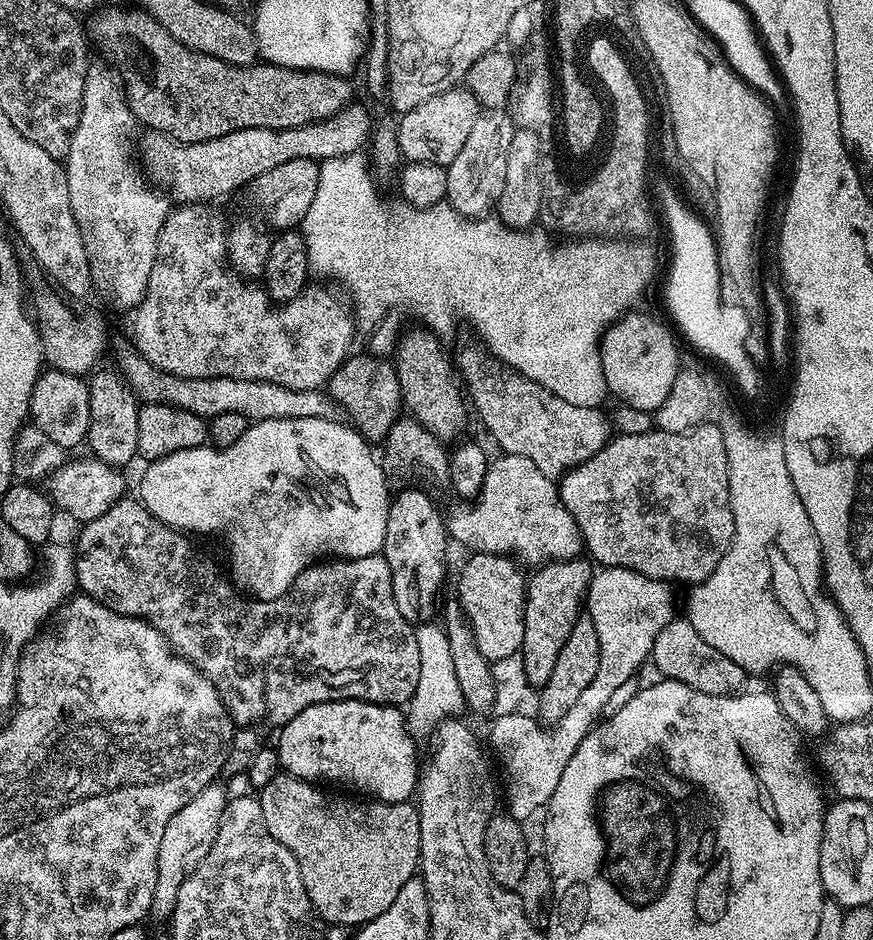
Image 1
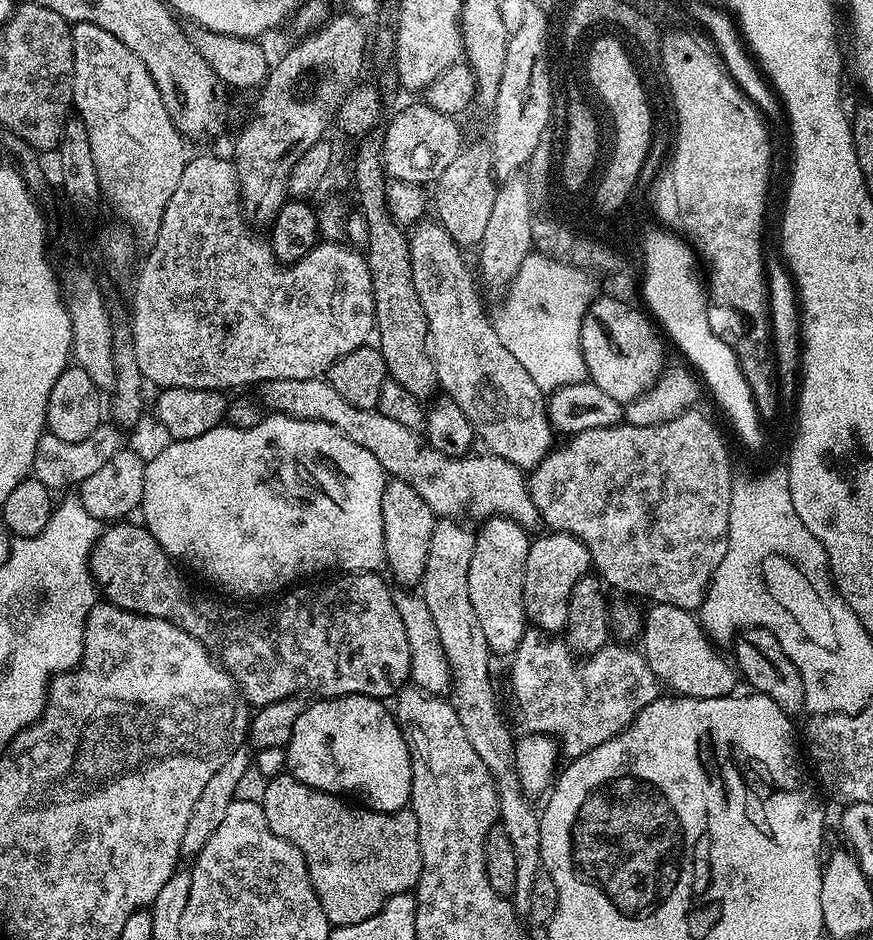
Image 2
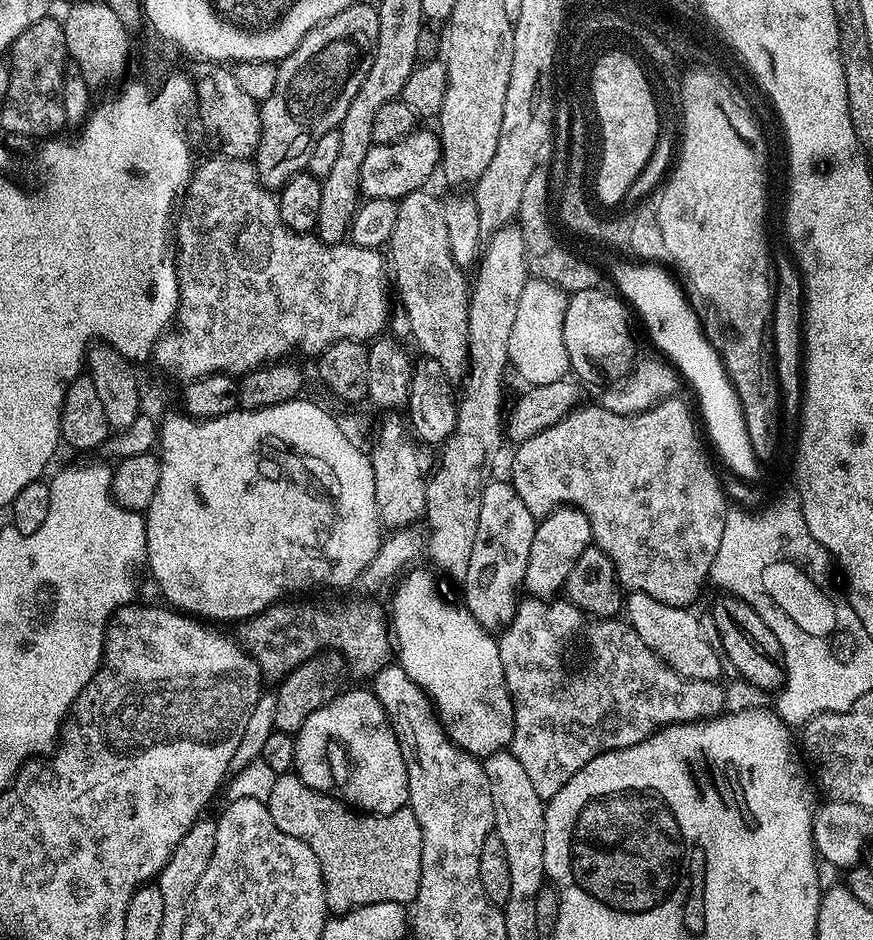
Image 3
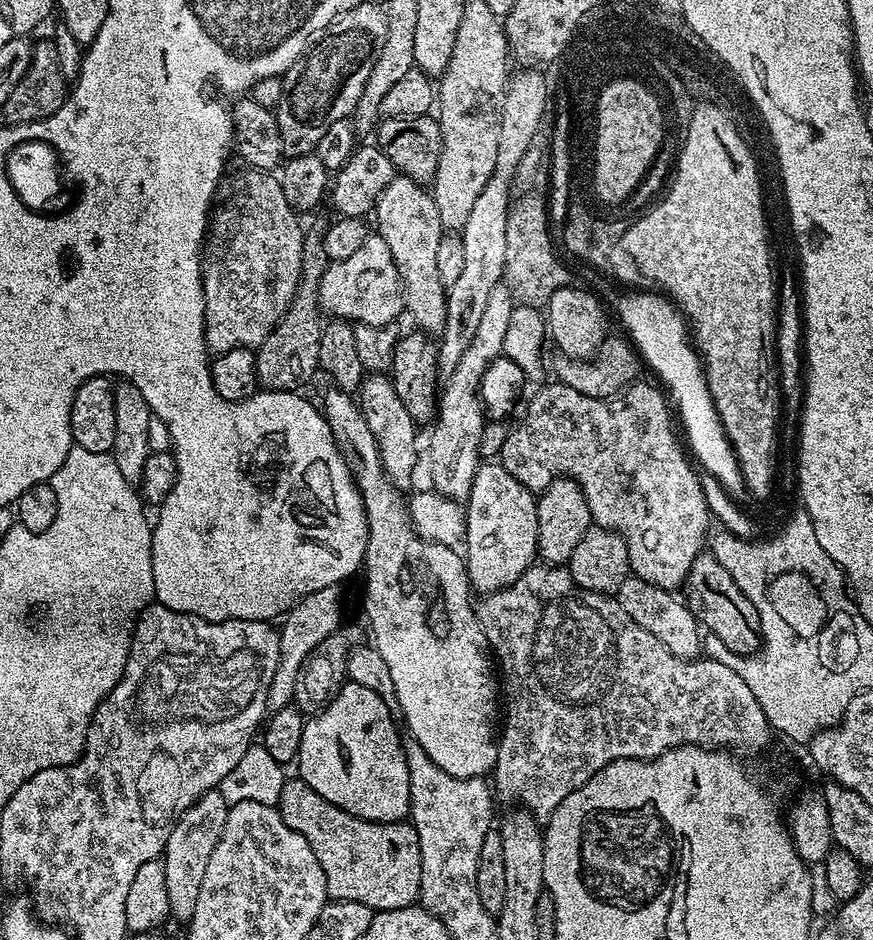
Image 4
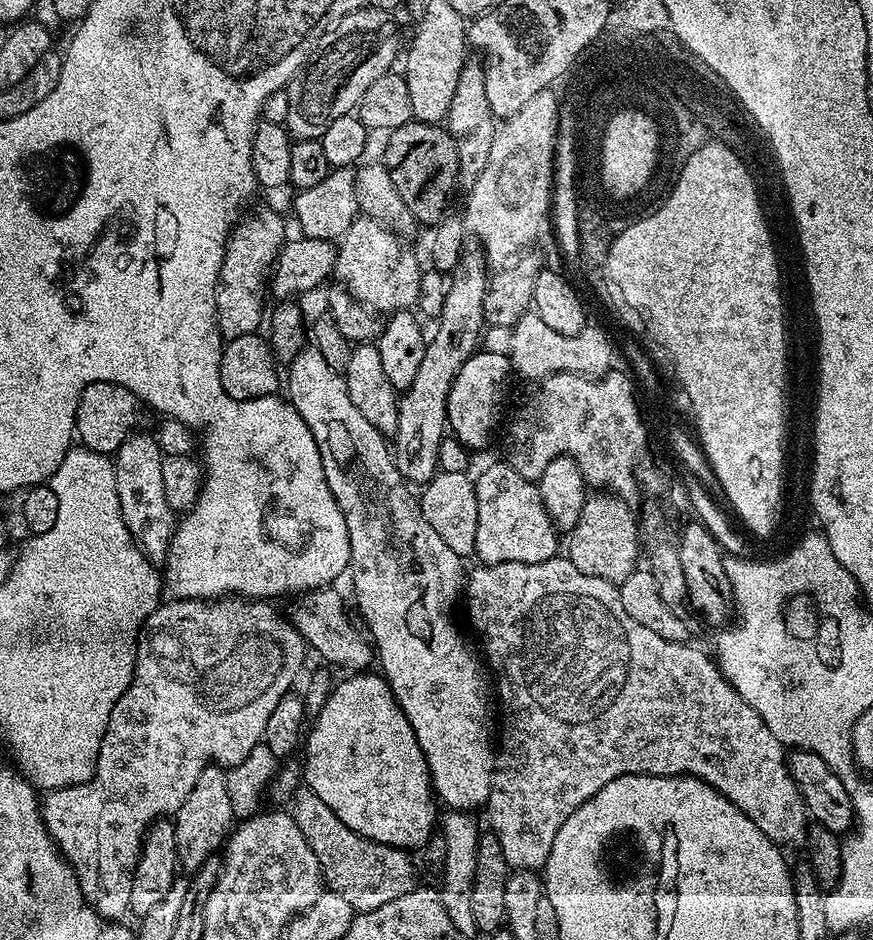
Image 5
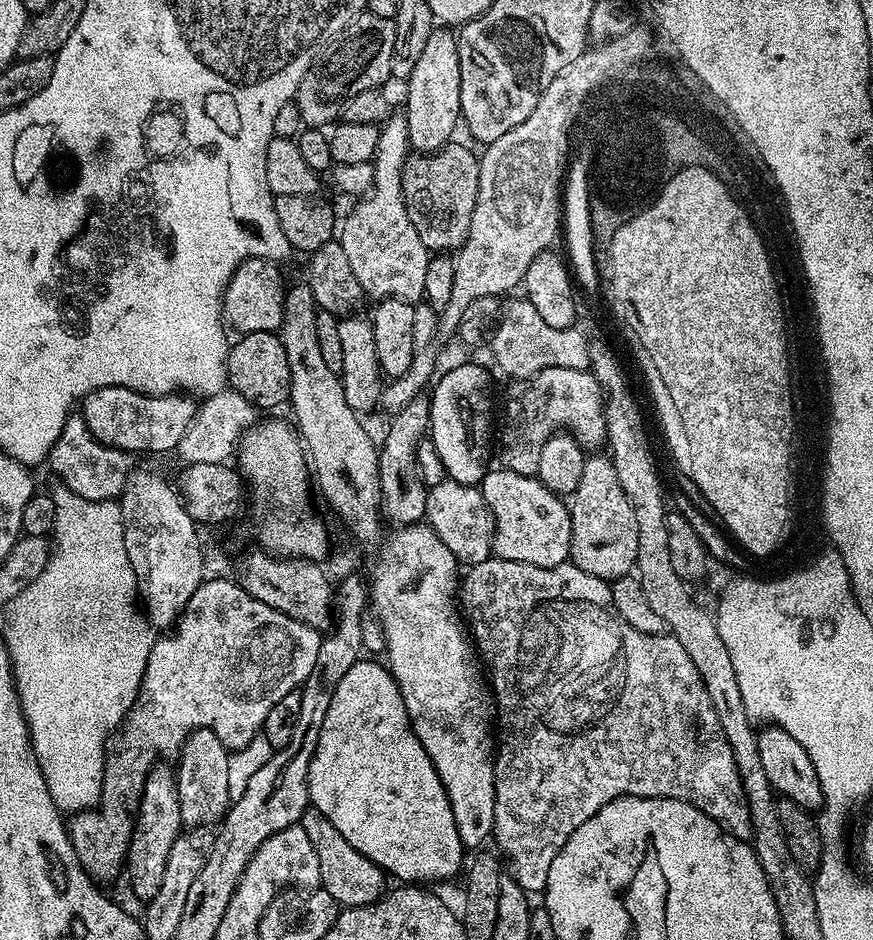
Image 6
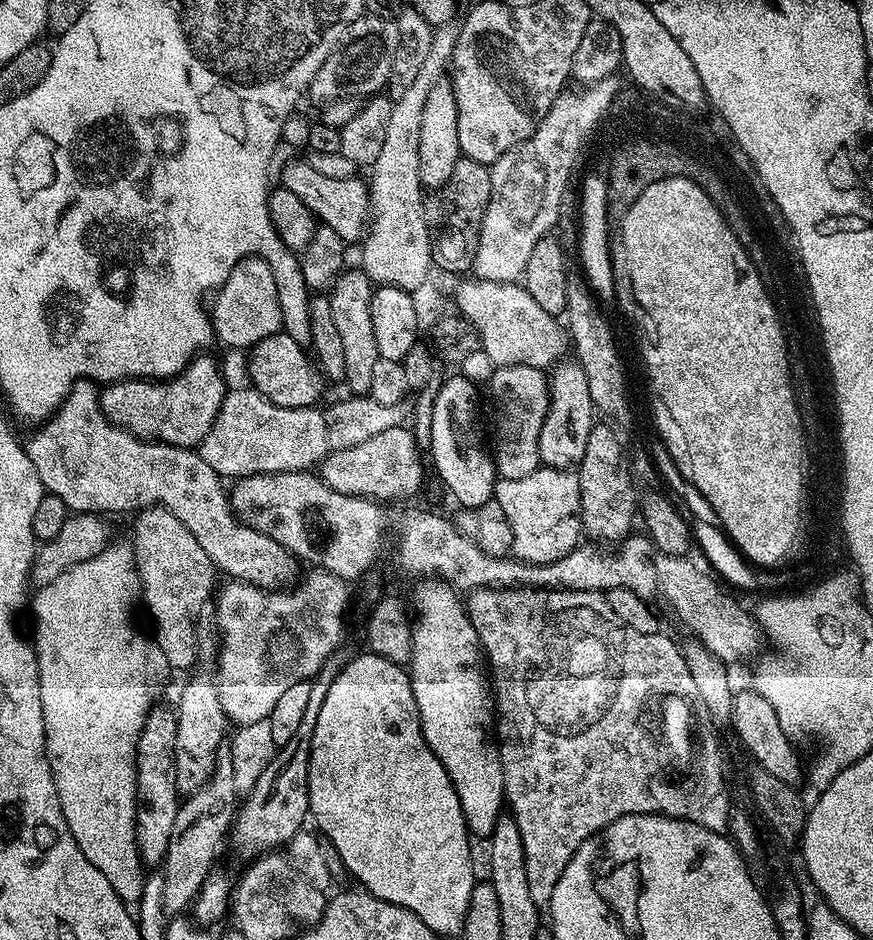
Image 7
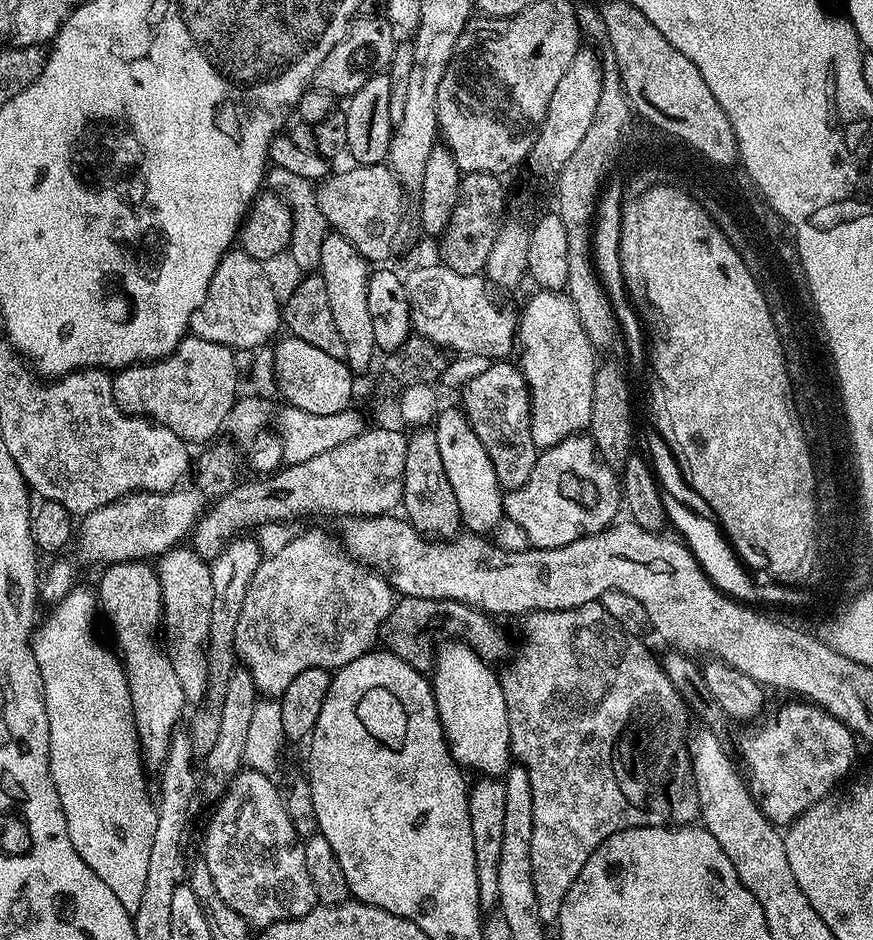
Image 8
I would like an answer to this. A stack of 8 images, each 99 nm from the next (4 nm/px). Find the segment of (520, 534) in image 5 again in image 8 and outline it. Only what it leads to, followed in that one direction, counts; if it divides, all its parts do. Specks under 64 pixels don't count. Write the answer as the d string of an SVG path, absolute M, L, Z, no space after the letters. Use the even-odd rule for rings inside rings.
M588 434L571 436L543 449L530 470L530 478L521 488L511 489L503 497L503 515L518 522L518 526L526 530L526 538L533 548L561 548L583 536L595 536L603 528L609 527L621 512L622 501L617 473L600 459L596 444Z

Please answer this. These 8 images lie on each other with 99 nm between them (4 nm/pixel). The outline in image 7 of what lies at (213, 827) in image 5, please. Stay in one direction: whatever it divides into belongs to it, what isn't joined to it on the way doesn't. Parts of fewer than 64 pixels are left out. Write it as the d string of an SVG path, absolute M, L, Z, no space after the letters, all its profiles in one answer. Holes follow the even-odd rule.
M200 678L183 688L175 714L174 778L177 793L187 798L206 786L206 782L214 774L218 750L225 747L224 731L230 728L230 721L222 710L217 685L206 678Z

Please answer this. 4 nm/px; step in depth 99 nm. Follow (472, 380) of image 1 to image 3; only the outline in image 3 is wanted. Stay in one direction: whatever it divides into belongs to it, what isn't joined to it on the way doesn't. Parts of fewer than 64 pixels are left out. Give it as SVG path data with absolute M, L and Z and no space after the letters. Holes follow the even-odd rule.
M421 190L418 192L411 192L403 200L399 201L396 205L396 221L394 222L394 232L389 238L386 245L387 251L392 251L392 260L390 256L390 272L394 277L394 292L400 295L400 304L402 307L403 315L408 318L407 331L412 332L412 336L416 339L416 344L421 348L421 353L424 356L434 358L434 362L438 362L438 366L442 366L442 370L446 370L446 374L453 378L459 377L462 370L467 369L468 362L468 301L470 299L470 284L466 279L464 281L465 274L462 268L453 262L450 252L450 243L447 238L446 221L443 217L444 204L439 200L436 201L434 197L428 193L428 190Z

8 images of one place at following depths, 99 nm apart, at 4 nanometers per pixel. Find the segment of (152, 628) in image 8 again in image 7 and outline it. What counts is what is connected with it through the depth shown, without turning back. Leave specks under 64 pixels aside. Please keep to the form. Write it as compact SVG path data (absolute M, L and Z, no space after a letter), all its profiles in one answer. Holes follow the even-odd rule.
M153 706L148 712L136 747L136 845L140 851L140 863L148 870L156 870L163 865L172 835L178 827L176 819L181 801L174 778L175 737L175 711L171 707Z

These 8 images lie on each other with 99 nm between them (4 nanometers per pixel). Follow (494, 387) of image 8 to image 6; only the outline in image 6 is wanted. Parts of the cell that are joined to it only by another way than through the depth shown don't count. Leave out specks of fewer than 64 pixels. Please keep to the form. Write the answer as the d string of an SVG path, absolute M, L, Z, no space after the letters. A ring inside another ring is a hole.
M547 368L537 376L529 376L519 387L504 408L504 429L498 432L499 463L503 467L509 468L514 474L536 476L542 446L546 446L550 437L561 430L567 430L575 436L585 450L605 447L608 439L604 417L605 392L591 371Z

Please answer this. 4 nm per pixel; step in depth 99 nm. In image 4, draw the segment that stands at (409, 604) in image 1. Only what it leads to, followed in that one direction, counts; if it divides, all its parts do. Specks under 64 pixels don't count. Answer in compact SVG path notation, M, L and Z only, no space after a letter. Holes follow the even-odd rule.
M384 374L365 375L358 389L358 407L366 418L366 426L370 426L370 434L374 434L376 439L384 473L392 479L393 484L404 486L416 468L418 425L410 418L406 406L402 406L402 398L398 398L391 379Z

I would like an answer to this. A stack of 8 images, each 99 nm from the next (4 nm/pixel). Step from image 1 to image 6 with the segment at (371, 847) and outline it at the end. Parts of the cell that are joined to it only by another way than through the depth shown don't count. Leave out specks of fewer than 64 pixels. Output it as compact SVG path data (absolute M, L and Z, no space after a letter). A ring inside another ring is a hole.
M315 810L305 812L299 825L310 837L310 843L314 846L314 854L318 854L320 888L329 892L336 899L337 904L344 908L366 906L385 895L386 873L374 862L370 862L366 854L358 854L358 850L354 850L354 846L350 846L350 842L346 842L346 838L342 838L338 830L334 830L334 826L322 813Z

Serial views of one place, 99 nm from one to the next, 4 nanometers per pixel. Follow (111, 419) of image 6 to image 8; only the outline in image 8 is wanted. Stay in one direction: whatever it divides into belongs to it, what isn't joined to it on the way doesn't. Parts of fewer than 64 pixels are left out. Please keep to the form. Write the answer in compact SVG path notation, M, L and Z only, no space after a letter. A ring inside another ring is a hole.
M189 334L171 356L119 369L112 376L114 402L130 416L143 416L174 430L189 445L207 445L219 437L238 399L236 356L231 348Z

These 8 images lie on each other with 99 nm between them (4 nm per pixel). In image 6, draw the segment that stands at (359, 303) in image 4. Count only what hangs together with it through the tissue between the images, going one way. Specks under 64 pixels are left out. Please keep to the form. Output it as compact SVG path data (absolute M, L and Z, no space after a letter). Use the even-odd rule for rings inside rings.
M403 114L389 115L388 119L380 125L380 137L378 138L378 150L376 159L371 161L374 170L372 179L372 190L363 197L352 208L352 213L348 216L348 221L343 221L342 243L346 250L346 258L350 258L350 267L354 269L354 278L362 286L362 290L369 297L376 296L380 300L407 300L416 302L424 296L426 286L426 270L430 259L430 251L422 244L422 240L415 230L414 223L407 213L407 204L404 201L402 176L403 166L410 155L410 145L408 143L408 126Z

